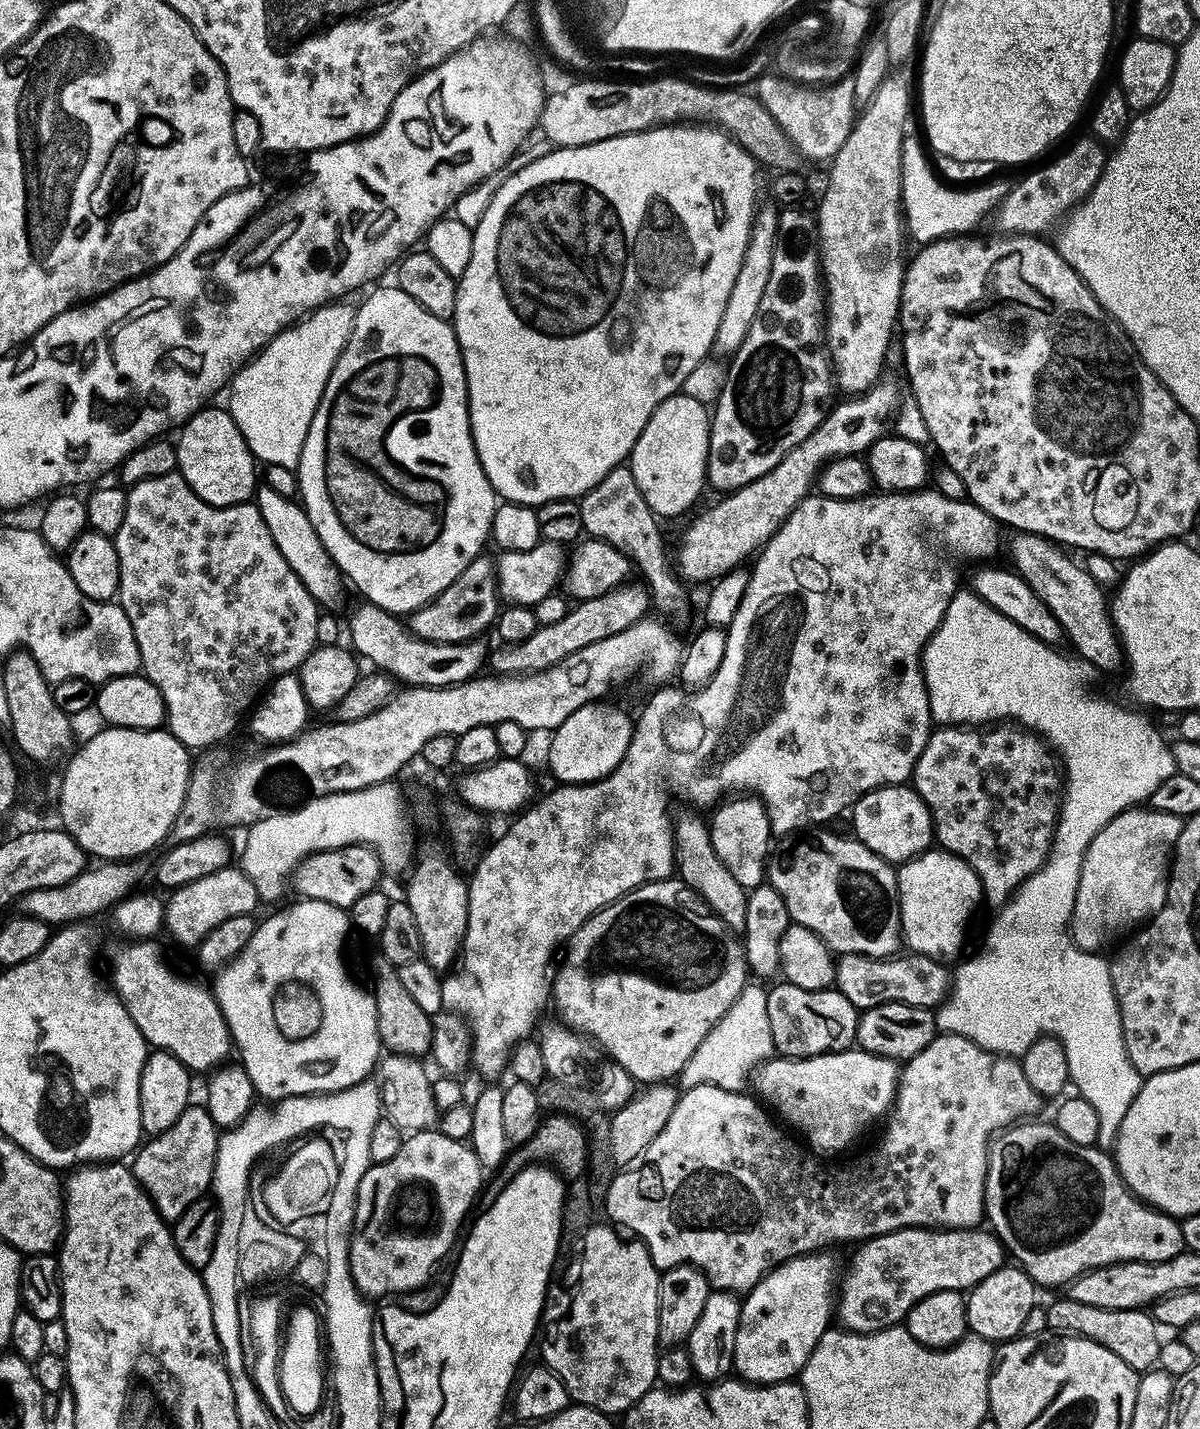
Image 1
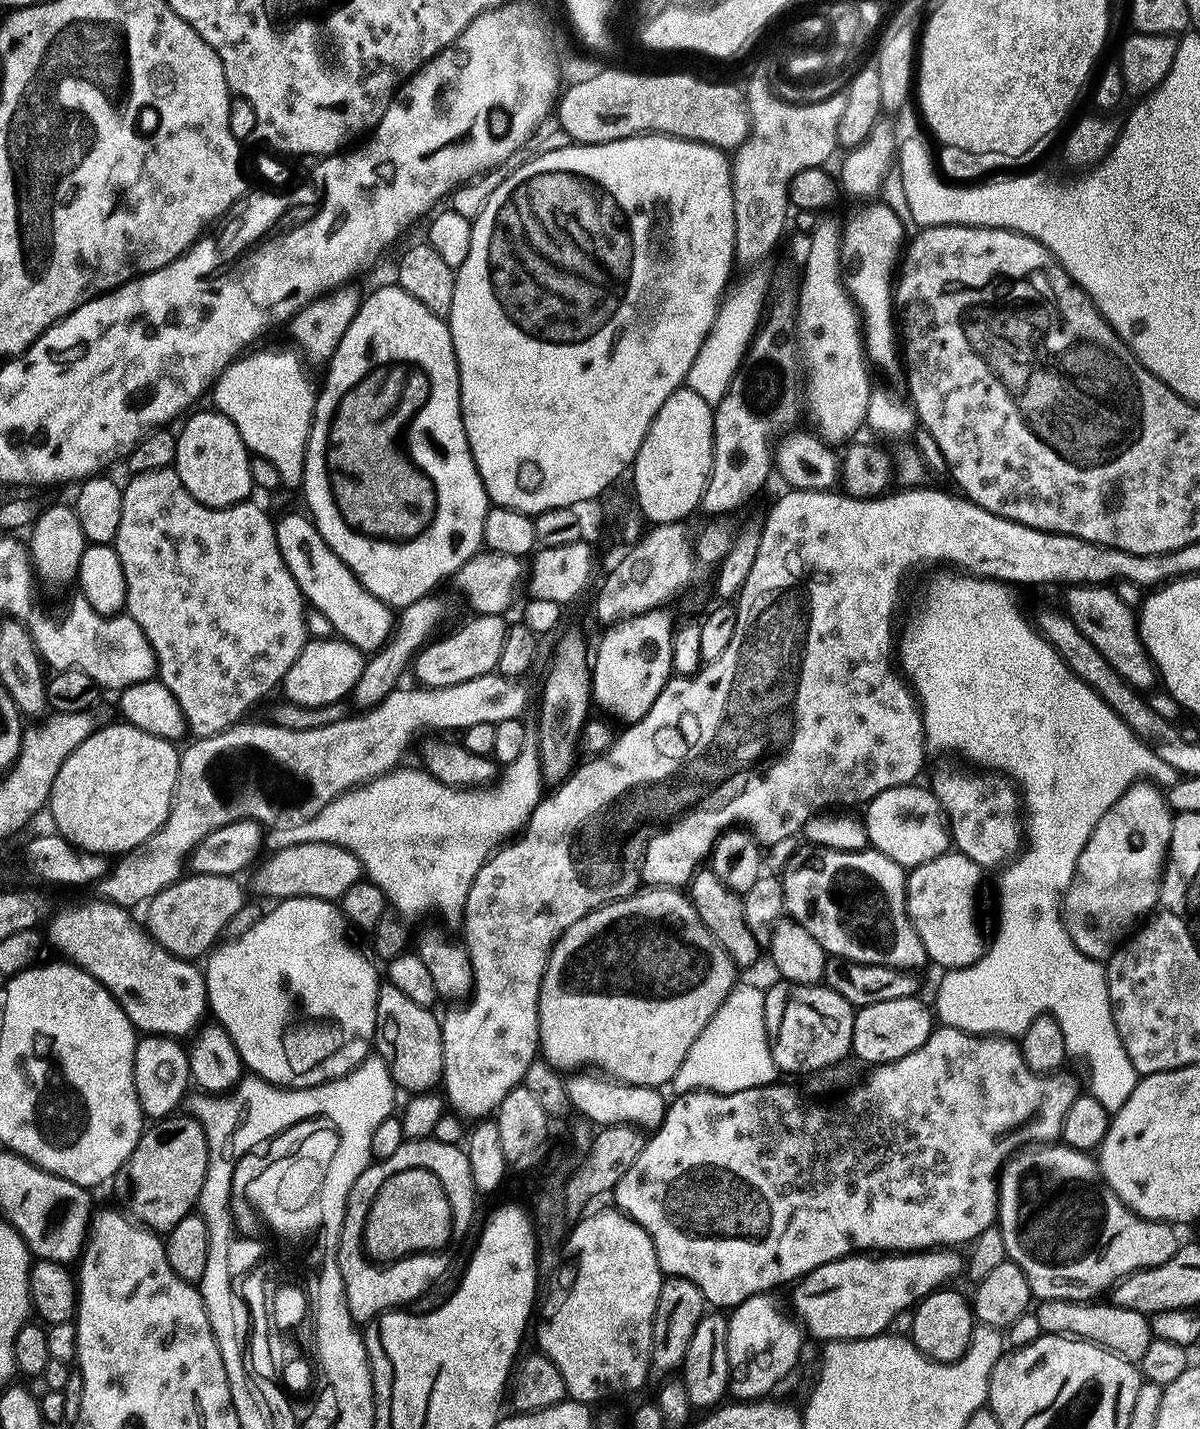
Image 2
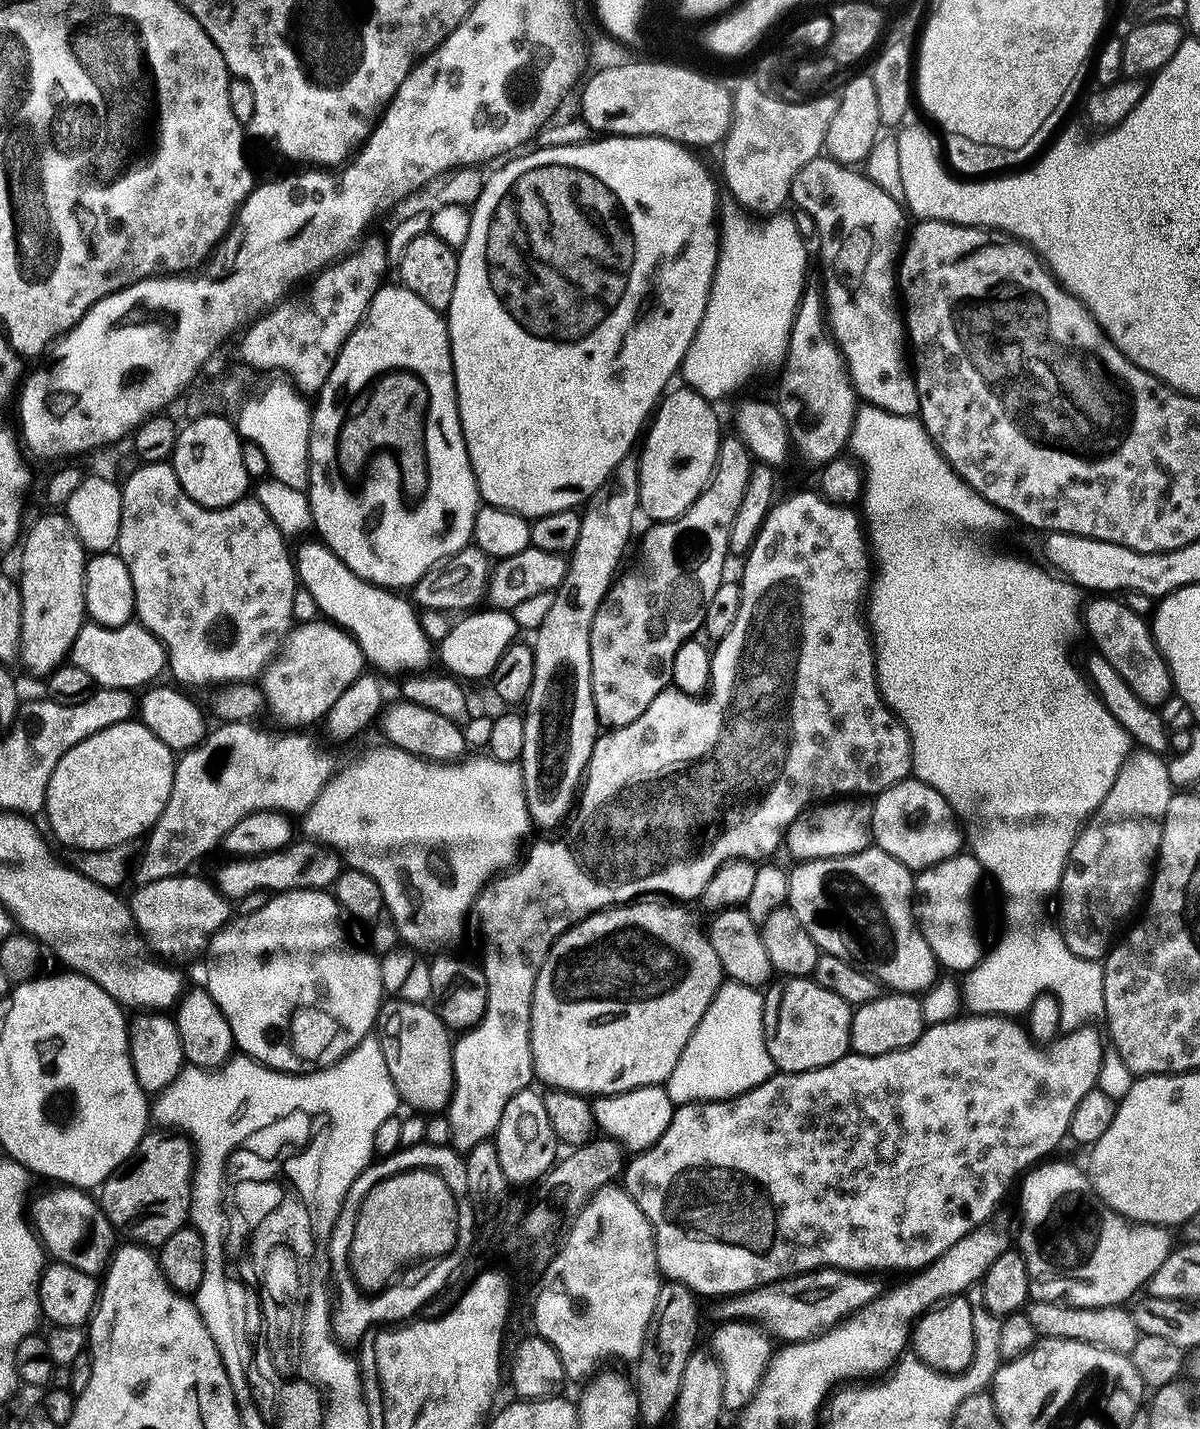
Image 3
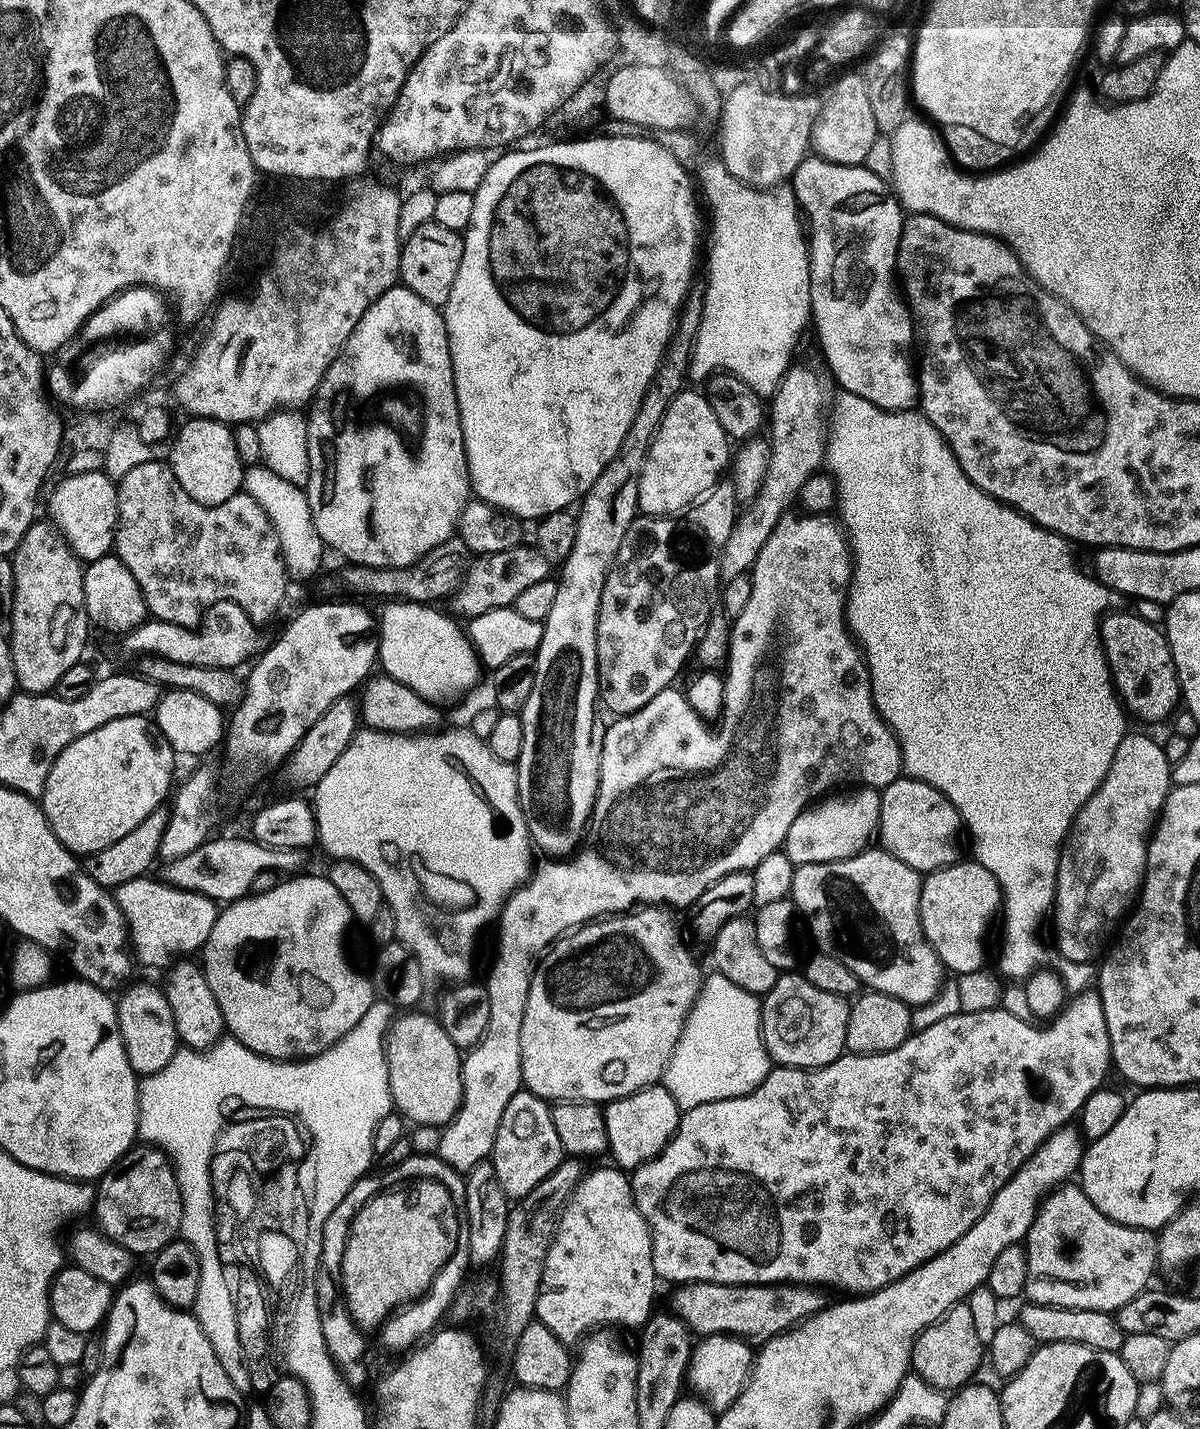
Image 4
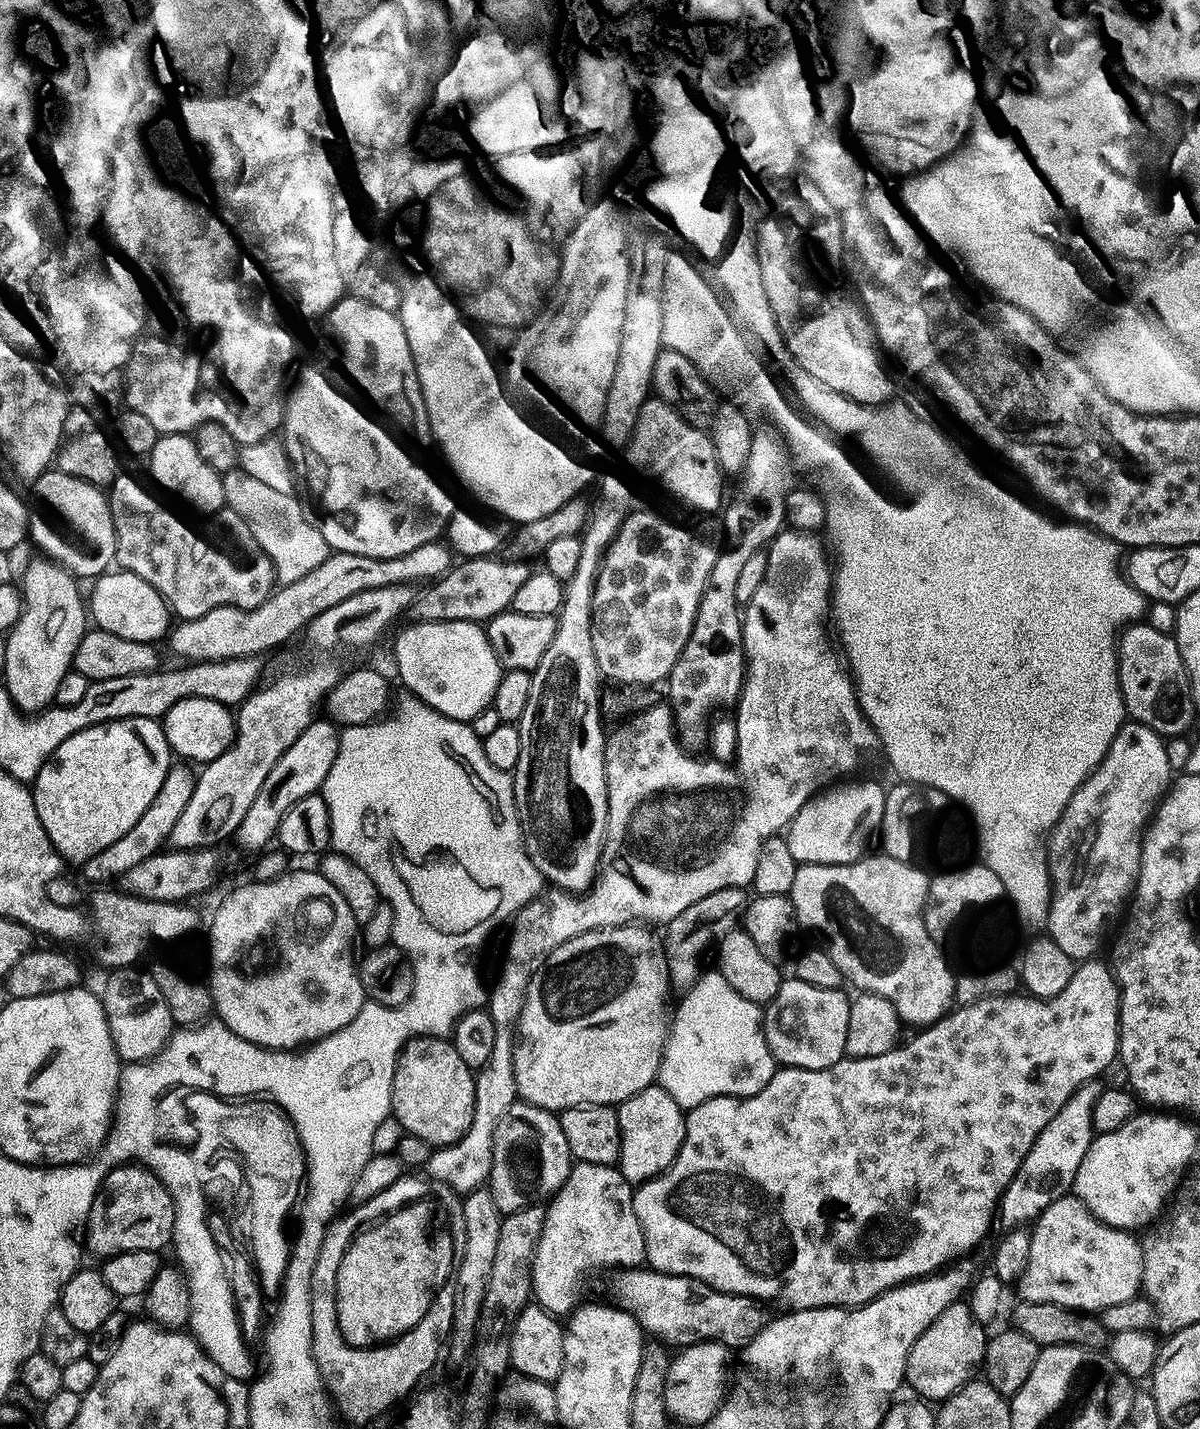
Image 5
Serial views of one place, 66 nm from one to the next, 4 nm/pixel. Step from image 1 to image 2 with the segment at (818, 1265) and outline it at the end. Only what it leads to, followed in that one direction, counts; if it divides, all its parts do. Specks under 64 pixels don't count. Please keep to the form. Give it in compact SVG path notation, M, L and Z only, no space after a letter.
M772 1294L755 1296L731 1309L728 1316L730 1392L737 1401L755 1402L771 1397L772 1391L800 1364L806 1341L805 1329L784 1313L776 1298Z

